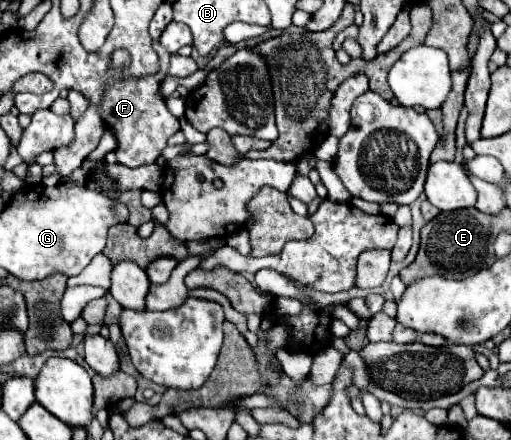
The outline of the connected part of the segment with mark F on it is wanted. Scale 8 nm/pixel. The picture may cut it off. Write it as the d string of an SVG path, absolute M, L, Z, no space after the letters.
M153 41L153 49L159 55L159 71L151 77L129 77L115 85L107 85L107 93L103 93L103 101L99 105L105 127L111 129L119 139L115 155L117 161L125 167L155 163L159 153L167 147L167 139L179 131L179 119L169 113L165 99L159 95L159 87L167 75L171 55L159 45L159 41Z

